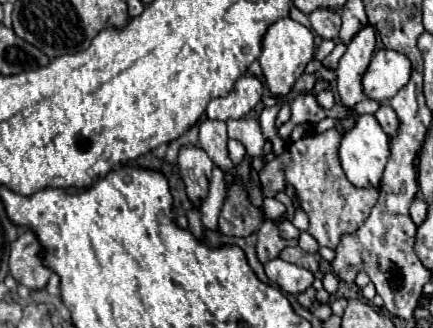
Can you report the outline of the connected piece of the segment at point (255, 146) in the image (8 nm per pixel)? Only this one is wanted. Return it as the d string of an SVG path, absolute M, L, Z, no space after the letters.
M230 119L228 121L228 137L240 141L246 147L250 159L260 157L264 151L264 135L258 119Z

